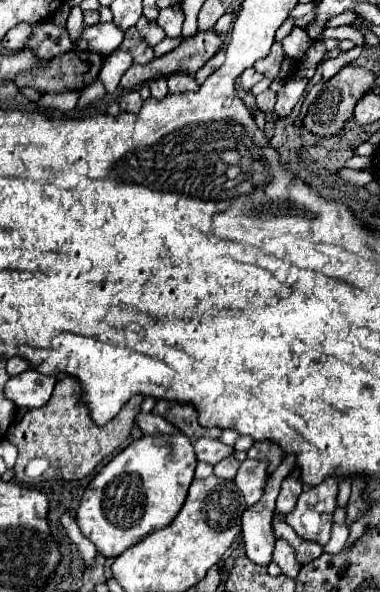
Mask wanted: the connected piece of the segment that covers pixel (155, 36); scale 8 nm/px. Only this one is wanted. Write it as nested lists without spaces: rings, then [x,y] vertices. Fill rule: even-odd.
[[[141,17],[141,19],[139,19],[139,23],[137,23],[135,27],[139,29],[139,33],[147,39],[147,43],[149,43],[151,47],[165,39],[165,31],[163,31],[157,23],[149,23],[149,19],[147,19],[147,17]]]

